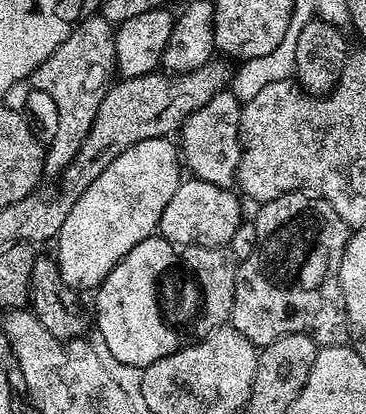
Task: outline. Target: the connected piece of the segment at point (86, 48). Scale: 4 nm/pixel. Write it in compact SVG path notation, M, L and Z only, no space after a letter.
M103 16L85 17L72 27L70 36L66 36L63 43L58 44L42 64L38 64L30 79L31 89L50 92L54 105L58 107L58 133L44 156L45 175L63 174L74 156L78 156L78 148L82 148L82 140L86 140L94 124L94 116L98 116L98 108L117 74L114 26Z

